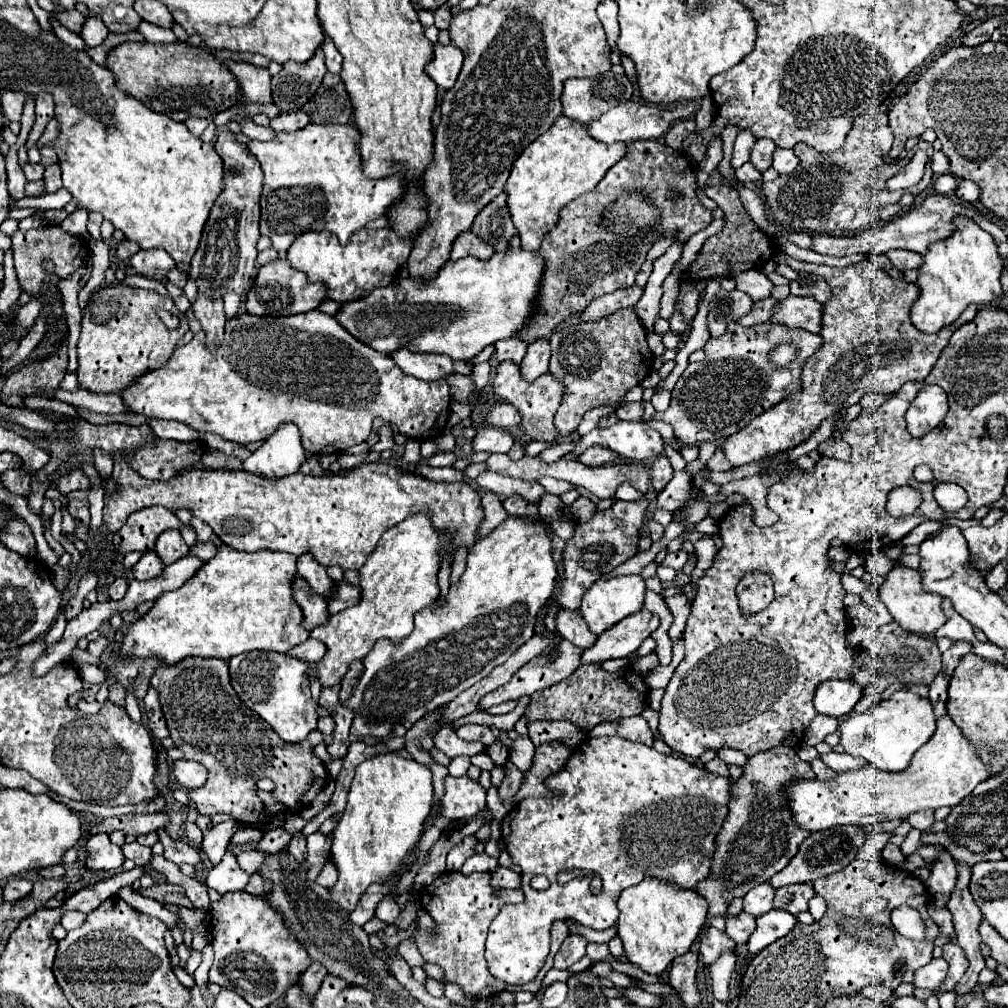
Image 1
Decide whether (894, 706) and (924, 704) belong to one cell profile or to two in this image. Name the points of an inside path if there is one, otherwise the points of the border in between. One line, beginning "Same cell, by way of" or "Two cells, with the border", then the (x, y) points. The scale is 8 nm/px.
Same cell, by way of (906, 717)

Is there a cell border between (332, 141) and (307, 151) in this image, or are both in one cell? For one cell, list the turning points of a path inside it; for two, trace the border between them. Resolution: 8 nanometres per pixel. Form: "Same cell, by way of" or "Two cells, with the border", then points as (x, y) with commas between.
Same cell, by way of (331, 146)

